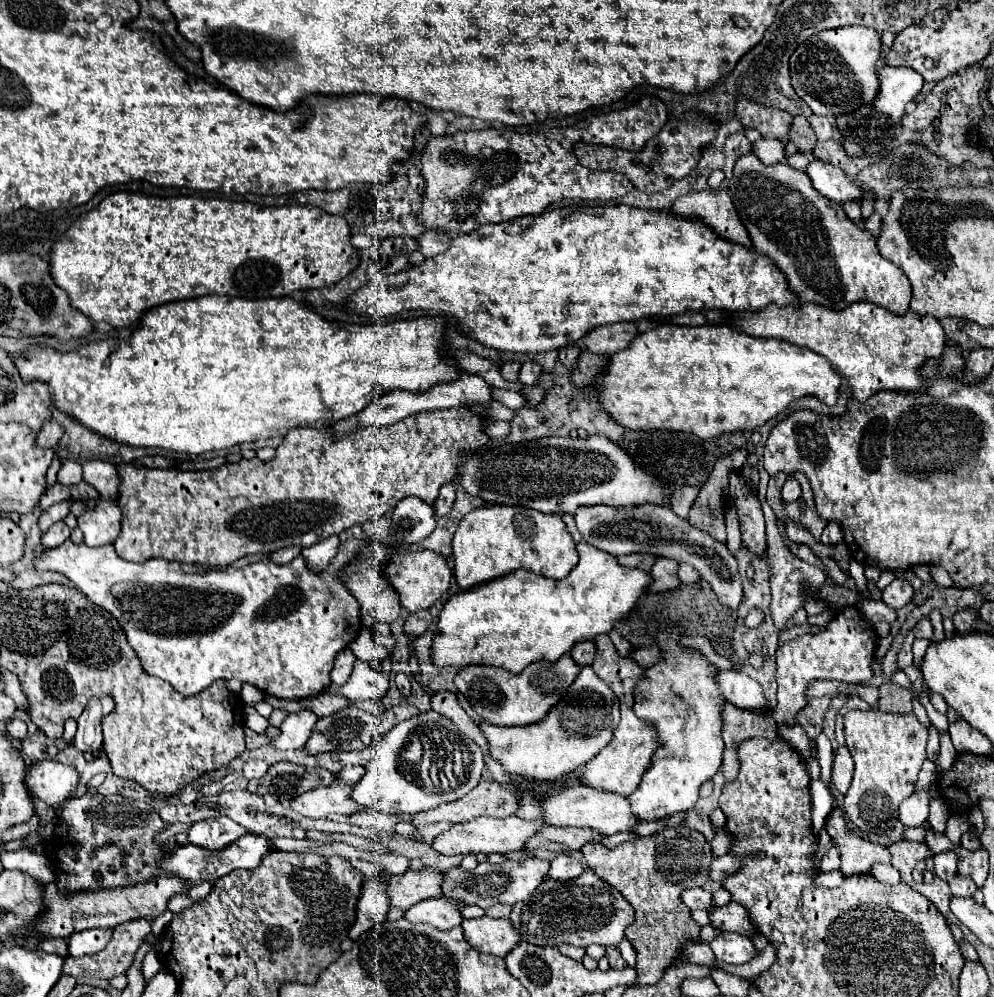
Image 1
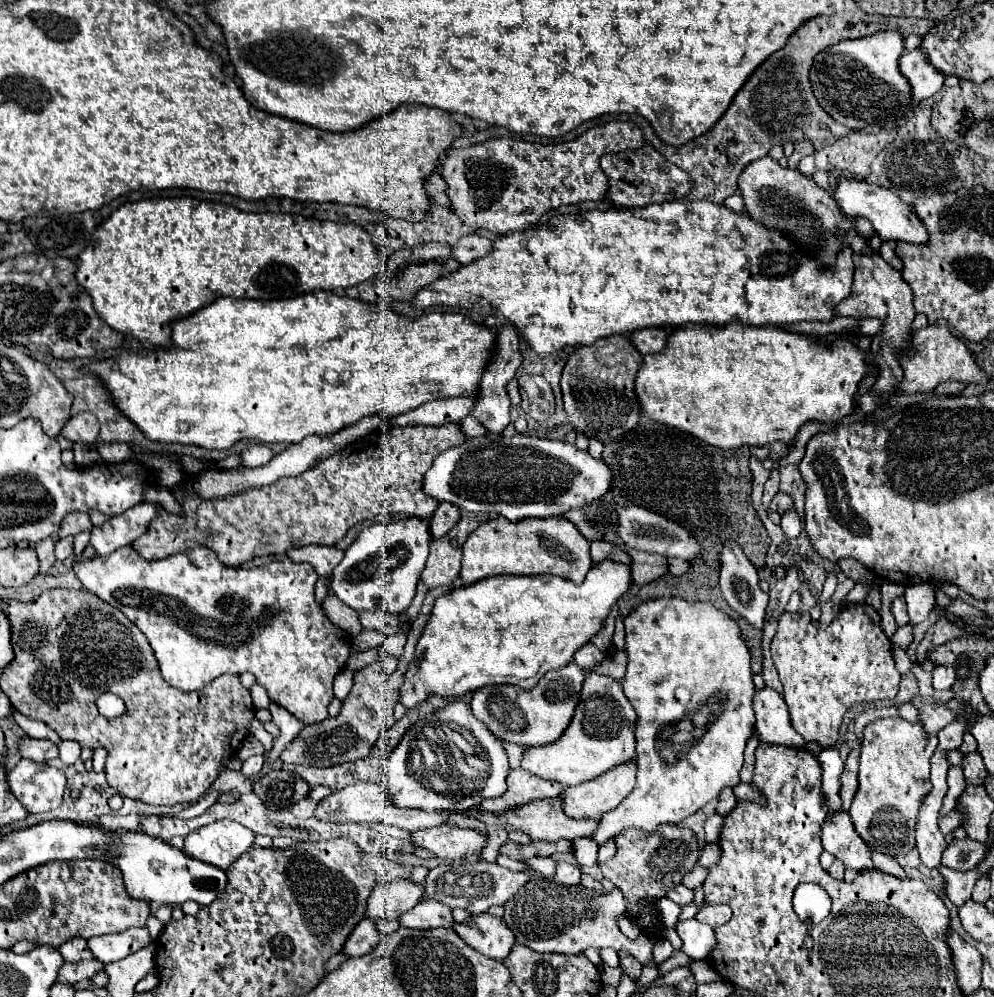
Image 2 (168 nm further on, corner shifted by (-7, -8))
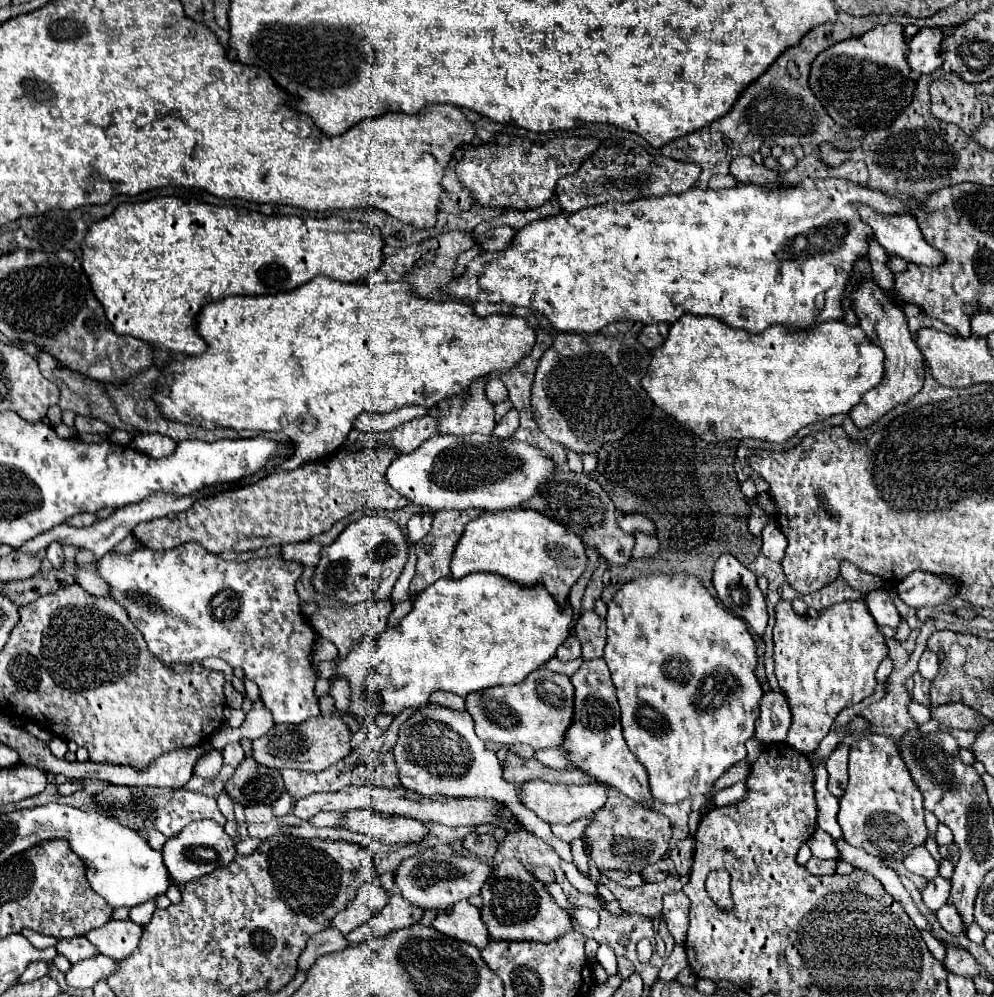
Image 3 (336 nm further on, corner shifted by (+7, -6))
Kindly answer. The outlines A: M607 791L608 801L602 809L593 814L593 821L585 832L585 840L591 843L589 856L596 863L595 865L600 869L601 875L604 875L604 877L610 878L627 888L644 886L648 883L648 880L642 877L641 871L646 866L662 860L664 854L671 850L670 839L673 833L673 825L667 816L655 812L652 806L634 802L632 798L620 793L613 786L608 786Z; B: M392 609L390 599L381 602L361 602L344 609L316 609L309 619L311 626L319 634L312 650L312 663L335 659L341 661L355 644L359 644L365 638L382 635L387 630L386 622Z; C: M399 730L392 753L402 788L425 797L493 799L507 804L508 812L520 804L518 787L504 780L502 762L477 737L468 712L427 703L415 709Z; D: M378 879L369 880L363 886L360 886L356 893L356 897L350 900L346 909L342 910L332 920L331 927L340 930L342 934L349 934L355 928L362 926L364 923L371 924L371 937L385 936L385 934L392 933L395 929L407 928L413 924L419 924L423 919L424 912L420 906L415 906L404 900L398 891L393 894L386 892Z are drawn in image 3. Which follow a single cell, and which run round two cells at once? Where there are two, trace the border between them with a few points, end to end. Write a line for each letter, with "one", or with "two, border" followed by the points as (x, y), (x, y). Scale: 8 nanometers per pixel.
A: two, border (600, 870), (636, 871), (640, 873)
B: two, border (319, 637), (325, 637), (335, 646), (337, 658)
C: one
D: two, border (392, 894), (383, 908), (369, 922)

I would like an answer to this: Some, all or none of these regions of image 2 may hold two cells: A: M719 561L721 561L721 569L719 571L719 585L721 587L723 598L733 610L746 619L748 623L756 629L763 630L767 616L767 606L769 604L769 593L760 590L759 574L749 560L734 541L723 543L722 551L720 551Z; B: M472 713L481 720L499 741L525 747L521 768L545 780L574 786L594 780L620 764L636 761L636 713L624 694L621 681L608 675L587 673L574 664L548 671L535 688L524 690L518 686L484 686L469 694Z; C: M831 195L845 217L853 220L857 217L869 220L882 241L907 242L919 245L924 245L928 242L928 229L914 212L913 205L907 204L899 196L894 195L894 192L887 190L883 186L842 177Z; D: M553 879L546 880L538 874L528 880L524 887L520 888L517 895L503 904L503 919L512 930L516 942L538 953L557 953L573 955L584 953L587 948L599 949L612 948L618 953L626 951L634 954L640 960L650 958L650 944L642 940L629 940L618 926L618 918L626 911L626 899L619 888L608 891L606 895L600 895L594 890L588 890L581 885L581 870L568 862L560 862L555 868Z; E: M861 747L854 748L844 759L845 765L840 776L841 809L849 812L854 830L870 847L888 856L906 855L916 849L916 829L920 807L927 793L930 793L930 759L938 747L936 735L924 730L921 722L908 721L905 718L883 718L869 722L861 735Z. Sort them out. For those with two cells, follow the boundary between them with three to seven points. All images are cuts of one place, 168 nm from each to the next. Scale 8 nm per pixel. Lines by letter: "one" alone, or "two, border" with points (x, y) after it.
A: one
B: two, border (587, 673), (580, 688), (573, 716), (561, 735), (551, 743), (525, 747)
C: one
D: two, border (552, 879), (564, 885), (580, 885)
E: two, border (861, 747), (858, 757), (858, 783), (849, 811)

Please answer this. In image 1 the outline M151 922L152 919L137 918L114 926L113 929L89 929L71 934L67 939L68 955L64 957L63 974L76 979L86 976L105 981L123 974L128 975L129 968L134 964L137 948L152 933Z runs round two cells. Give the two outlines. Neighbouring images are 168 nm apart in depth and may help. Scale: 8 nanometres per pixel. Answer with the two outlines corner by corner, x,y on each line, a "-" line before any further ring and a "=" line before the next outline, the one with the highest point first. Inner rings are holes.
137,918
137,920
130,920
129,922
114,926
111,940
109,940
109,944
107,944
102,952
79,956
79,958
69,955
64,957
63,974
76,979
86,976
105,981
110,981
116,976
123,976
123,974
128,975
129,968
132,968
132,964
134,964
137,948
146,941
147,935
152,933
151,922
152,919
=
89,929
71,934
67,939
68,955
74,958
102,952
111,940
112,929

